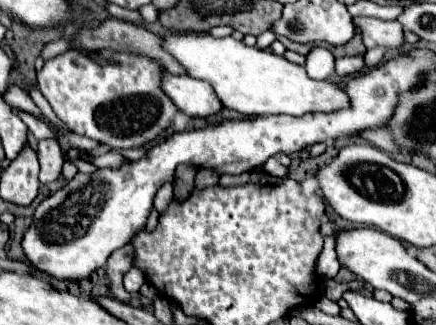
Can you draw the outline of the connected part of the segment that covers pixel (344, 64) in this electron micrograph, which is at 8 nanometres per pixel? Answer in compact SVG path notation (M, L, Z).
M342 56L342 58L336 58L334 74L340 76L340 78L346 78L346 76L352 76L352 74L360 72L362 68L364 68L364 58L360 58L360 56Z

